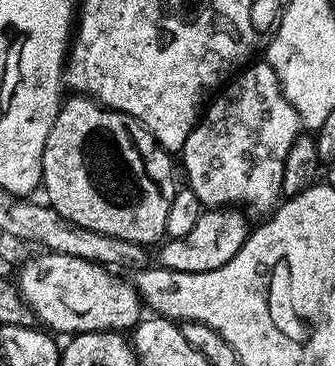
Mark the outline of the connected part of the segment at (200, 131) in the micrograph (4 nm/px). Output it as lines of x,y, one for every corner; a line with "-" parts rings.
251,63
207,104
198,126
192,135
188,135
180,154
180,169
186,172
185,184
196,191
196,199
200,199
203,207
245,207
251,214
269,214
283,196
284,161
302,128
302,121
292,103
288,103
282,94
280,81
272,67
265,63

